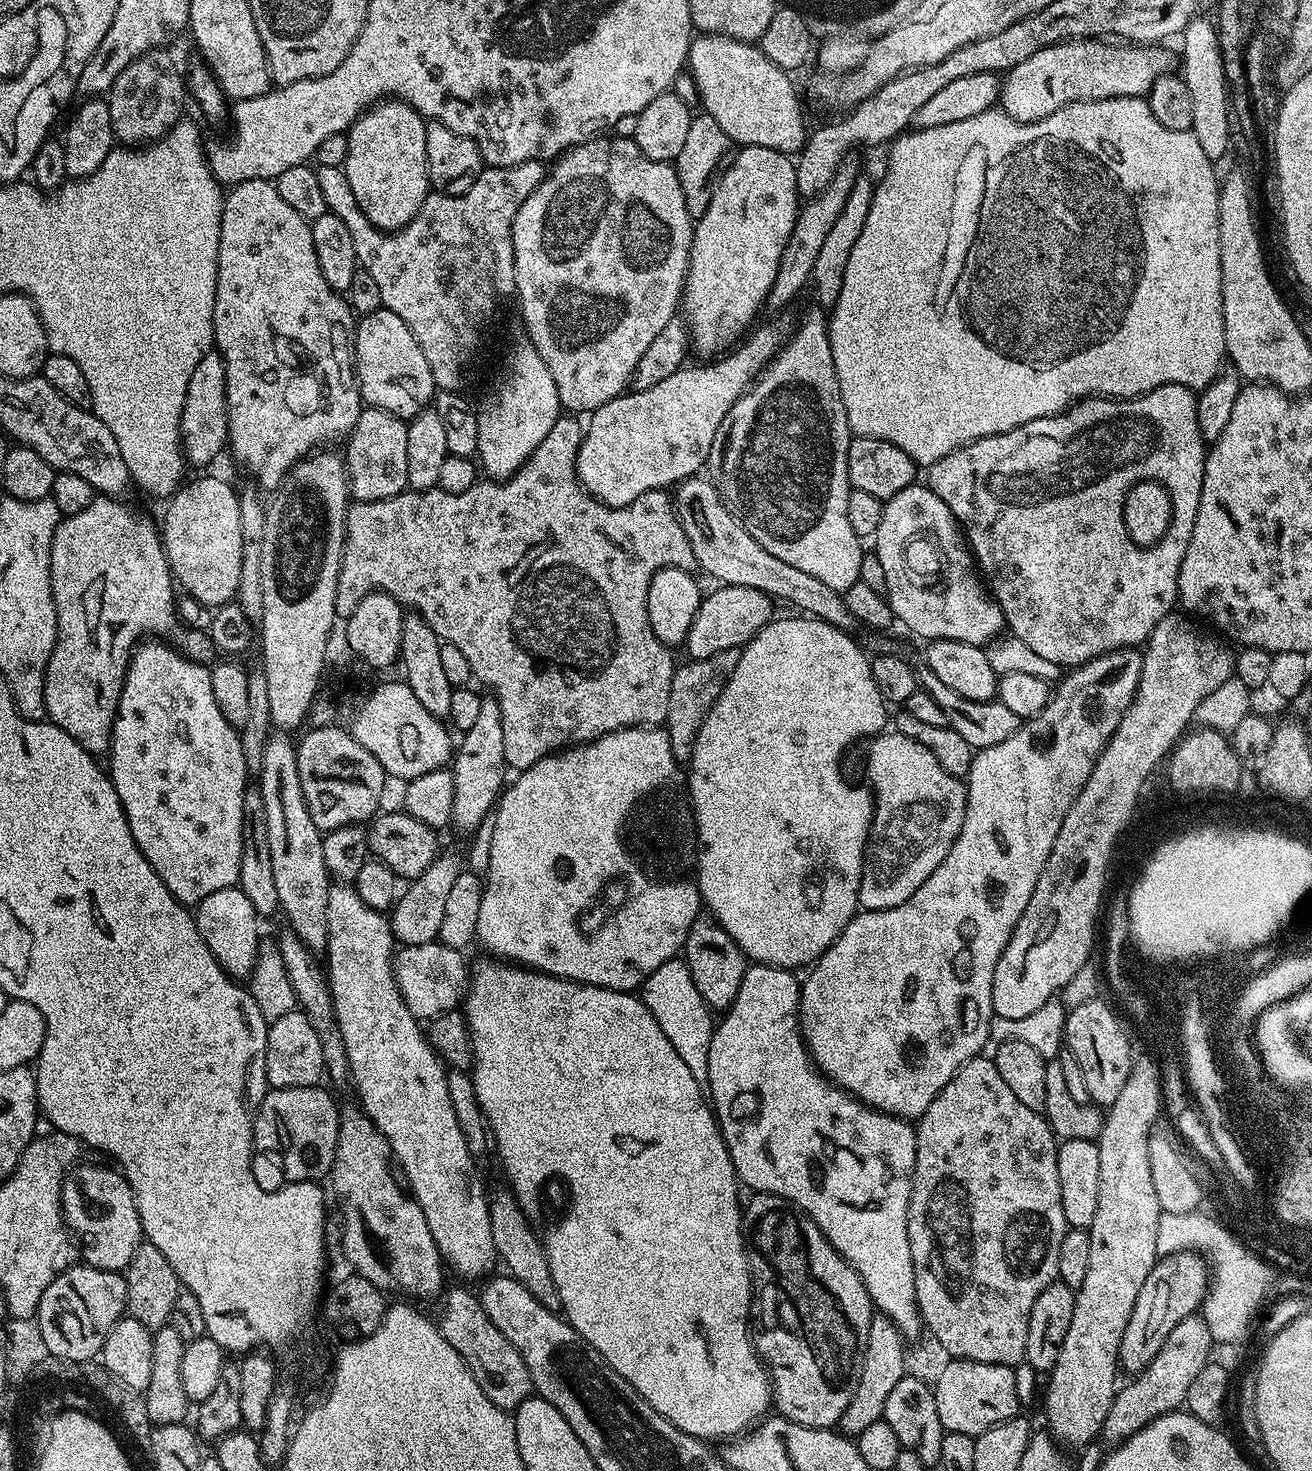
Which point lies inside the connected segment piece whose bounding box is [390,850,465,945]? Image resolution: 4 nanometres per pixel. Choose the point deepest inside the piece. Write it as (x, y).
(416, 918)

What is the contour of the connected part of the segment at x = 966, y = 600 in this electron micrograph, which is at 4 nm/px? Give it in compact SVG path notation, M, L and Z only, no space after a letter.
M914 482L908 488L903 488L898 494L894 494L888 499L884 505L884 513L882 514L882 522L878 526L874 537L874 551L876 557L882 563L882 570L886 575L887 590L885 595L891 604L893 617L900 621L914 634L920 638L926 638L925 641L934 640L950 640L966 642L967 644L978 644L987 646L1005 631L1006 625L1004 615L999 606L996 605L995 599L990 595L989 589L986 587L985 581L982 579L981 573L978 571L977 565L974 563L974 557L967 537L963 533L963 529L958 524L950 510L950 506L946 506L946 502L942 502L942 498L938 498L938 494L934 494L923 483Z

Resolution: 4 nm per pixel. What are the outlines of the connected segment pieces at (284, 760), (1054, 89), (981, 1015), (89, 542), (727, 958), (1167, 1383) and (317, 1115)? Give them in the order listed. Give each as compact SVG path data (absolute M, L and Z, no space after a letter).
M280 730L268 736L266 750L263 751L263 766L258 773L258 787L266 806L270 859L281 913L288 918L287 925L291 931L308 949L318 954L328 946L332 880L322 853L323 835L314 826L302 794L295 743L287 736Z
M1104 38L1094 40L1063 40L1060 44L1051 44L1040 48L1026 62L1018 62L1003 77L1000 85L999 107L1011 118L1023 124L1038 122L1054 114L1062 106L1087 100L1109 100L1115 96L1147 97L1154 82L1165 75L1168 68L1168 52L1164 46L1145 46L1131 42L1109 42Z
M1119 648L1065 671L1051 689L1046 706L1039 714L1027 717L1020 728L1014 734L1010 734L1010 738L1006 738L1006 742L998 742L998 746L979 749L973 755L972 765L966 777L968 805L962 830L950 846L946 858L942 858L938 870L934 870L934 874L930 874L930 878L926 878L926 882L922 882L922 886L918 886L918 890L914 890L914 894L910 894L910 898L906 898L902 906L873 912L857 911L846 926L846 930L842 930L838 939L807 969L808 977L803 977L800 986L800 1035L804 1038L804 1046L808 1050L808 1055L812 1057L813 1064L836 1087L843 1088L845 1092L849 1092L860 1103L870 1108L877 1108L880 1112L887 1112L889 1116L898 1116L902 1120L912 1122L923 1114L926 1106L930 1106L930 1102L934 1102L934 1098L944 1089L946 1082L954 1078L954 1074L963 1064L985 1051L984 1043L987 1042L988 1036L990 1040L990 1029L994 1024L992 987L998 958L1002 958L1018 926L1018 918L1022 918L1030 902L1030 894L1034 894L1034 886L1038 886L1038 878L1046 866L1046 858L1050 858L1054 838L1058 838L1058 830L1062 830L1062 818L1066 818L1066 810L1070 810L1074 798L1078 798L1082 786L1086 786L1086 778L1090 778L1102 750L1110 742L1114 730L1118 728L1118 722L1122 722L1134 698L1142 674L1143 661L1143 655L1136 648Z
M100 494L93 498L86 510L63 517L54 530L50 550L50 578L56 607L56 645L44 675L47 719L66 730L74 742L93 754L107 753L108 743L112 741L116 707L134 651L132 628L148 632L144 634L171 638L185 655L200 664L208 664L213 659L211 656L214 656L212 640L207 631L185 626L177 615L178 592L157 525L155 528L146 517L135 516L122 501Z
M711 914L697 916L694 926L690 926L682 949L682 959L688 963L690 978L694 978L694 986L698 986L698 994L702 994L708 1007L713 1010L728 1009L744 977L746 957L734 938L726 934L724 927Z
M1190 1315L1178 1322L1156 1357L1133 1379L1137 1380L1125 1388L1123 1385L1117 1391L1110 1406L1110 1414L1106 1414L1102 1440L1108 1446L1119 1446L1138 1434L1138 1430L1145 1428L1156 1417L1183 1409L1186 1405L1186 1393L1194 1378L1202 1371L1202 1366L1210 1362L1211 1356L1208 1355L1212 1348L1214 1349L1214 1341L1203 1315Z
M324 1086L268 1088L252 1122L252 1143L259 1151L261 1148L280 1155L280 1164L289 1181L323 1181L335 1162L341 1109Z

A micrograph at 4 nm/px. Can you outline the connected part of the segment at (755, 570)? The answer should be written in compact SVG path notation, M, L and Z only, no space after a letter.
M697 474L689 480L681 480L674 488L674 503L676 517L680 519L682 530L686 530L686 538L690 538L699 571L709 572L721 585L762 590L777 601L793 604L800 611L797 613L825 620L835 628L852 630L852 627L857 627L857 618L846 606L841 592L830 590L826 582L782 562L782 558L774 558L770 550L762 550L762 546L754 542L750 530L746 530L746 526L742 526L742 522L738 522L738 518L734 518L732 511L724 505L711 479Z

